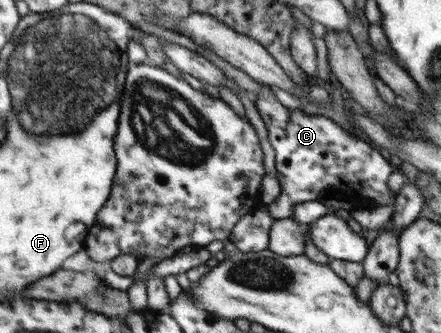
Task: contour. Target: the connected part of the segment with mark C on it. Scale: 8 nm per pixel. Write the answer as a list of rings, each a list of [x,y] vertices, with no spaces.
[[[269,89],[263,90],[259,96],[254,97],[254,104],[256,104],[256,108],[265,123],[267,128],[267,134],[269,142],[272,144],[273,148],[275,149],[275,162],[276,162],[276,170],[278,174],[278,179],[281,185],[281,193],[280,195],[271,203],[267,204],[267,208],[269,209],[270,215],[274,219],[281,219],[281,218],[289,218],[294,215],[294,208],[301,204],[302,202],[311,202],[317,201],[320,198],[320,194],[322,192],[329,192],[330,194],[336,194],[336,198],[341,200],[346,200],[347,202],[351,202],[350,209],[361,209],[361,208],[370,208],[374,206],[387,206],[388,204],[392,204],[396,199],[396,194],[389,188],[388,180],[390,174],[393,172],[391,168],[390,162],[385,159],[379,151],[373,149],[369,143],[364,140],[359,139],[357,136],[353,136],[351,133],[348,133],[346,130],[341,128],[341,125],[334,120],[331,120],[329,117],[323,115],[307,115],[303,113],[300,109],[291,110],[286,108],[285,106],[279,103],[277,96],[273,93],[273,91]]]

